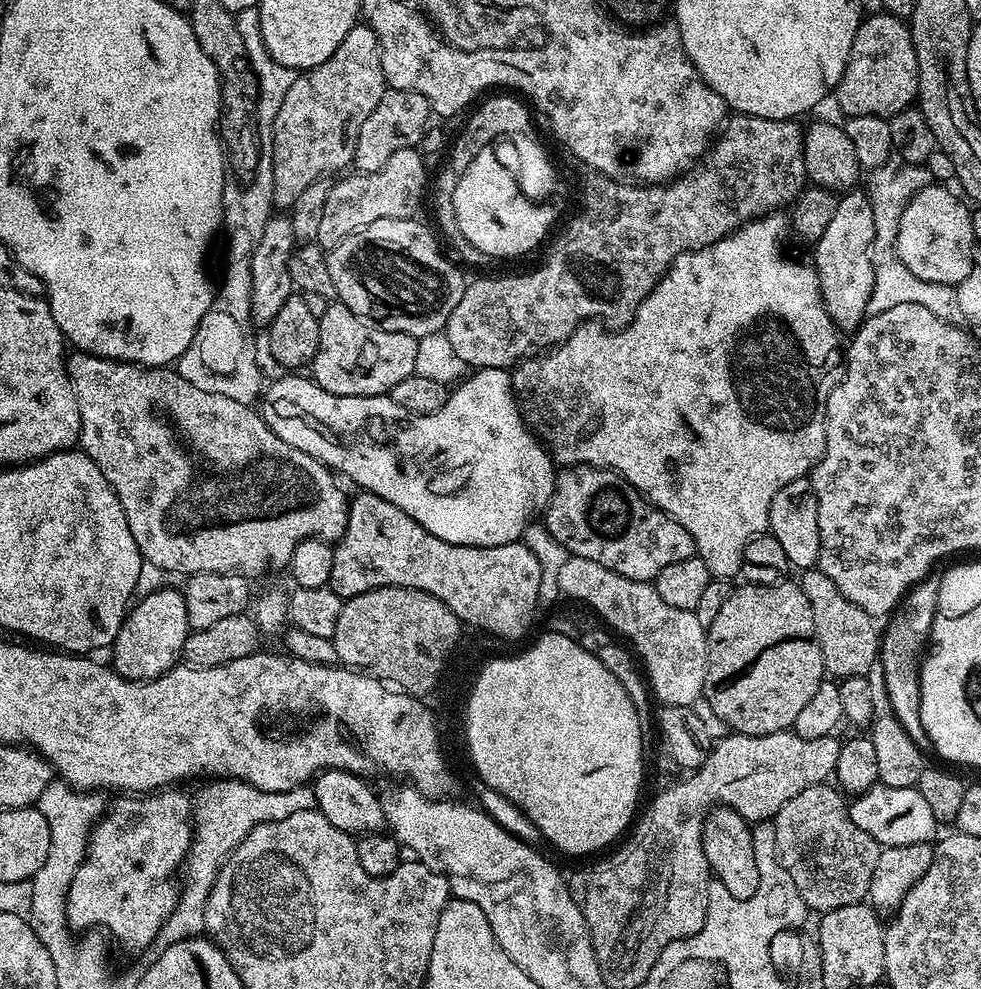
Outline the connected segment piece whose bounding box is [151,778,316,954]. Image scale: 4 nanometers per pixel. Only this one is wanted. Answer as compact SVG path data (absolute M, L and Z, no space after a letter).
M220 778L212 783L216 784L210 785L197 800L194 800L194 811L190 816L194 825L192 844L188 848L186 861L188 885L182 888L175 910L166 923L160 927L160 933L153 940L151 946L153 953L165 952L170 946L183 940L199 937L204 932L206 898L210 896L218 870L229 854L236 849L238 842L250 832L255 824L290 818L290 814L310 812L316 807L316 795L308 786L291 788L285 792L267 792L231 778Z

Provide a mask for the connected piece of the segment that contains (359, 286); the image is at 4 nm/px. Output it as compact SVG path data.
M386 218L370 222L370 226L342 238L342 242L338 242L338 246L327 253L330 278L336 291L335 299L339 303L344 304L356 316L362 316L375 324L377 328L417 338L443 332L450 314L454 314L454 306L462 302L466 287L463 274L440 253L440 244L432 237L431 230L418 221L416 218Z

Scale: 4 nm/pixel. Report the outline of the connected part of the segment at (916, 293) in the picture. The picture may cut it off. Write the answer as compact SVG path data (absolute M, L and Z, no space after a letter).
M893 156L882 166L873 169L869 176L866 191L873 211L875 236L871 246L874 290L871 291L870 300L867 303L868 315L876 315L905 302L914 302L938 315L938 318L943 321L962 326L965 318L960 309L955 285L922 281L907 269L906 264L896 254L896 238L903 211L915 193L933 183L928 166L908 163L900 157Z

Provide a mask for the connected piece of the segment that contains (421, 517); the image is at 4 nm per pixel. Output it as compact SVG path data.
M482 368L473 371L471 375L459 381L449 391L446 406L442 406L442 410L425 416L410 414L406 410L402 410L402 406L398 406L398 402L394 402L391 395L388 394L382 396L335 396L322 390L322 386L318 386L315 380L304 374L284 374L281 380L274 381L269 388L267 385L266 396L267 392L268 401L265 402L264 408L262 407L262 415L268 423L268 429L274 434L278 434L278 438L282 438L282 442L294 446L294 450L302 450L302 454L310 454L310 458L322 462L327 468L331 468L333 473L339 474L341 477L344 475L346 479L353 480L357 484L355 486L357 489L373 492L386 498L386 502L390 502L394 506L398 506L398 510L410 514L410 518L414 518L414 522L418 522L426 530L430 530L430 534L434 534L451 544L493 548L503 544L517 543L523 537L529 524L533 523L548 507L550 498L554 494L557 465L548 449L536 439L536 433L525 424L520 406L516 402L516 393L512 390L512 377L503 368Z

